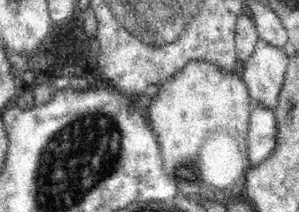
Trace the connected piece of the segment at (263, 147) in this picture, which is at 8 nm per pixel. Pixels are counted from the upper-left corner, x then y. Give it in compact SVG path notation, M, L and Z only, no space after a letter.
M251 101L251 114L248 118L248 168L259 165L275 149L276 116L271 109Z

